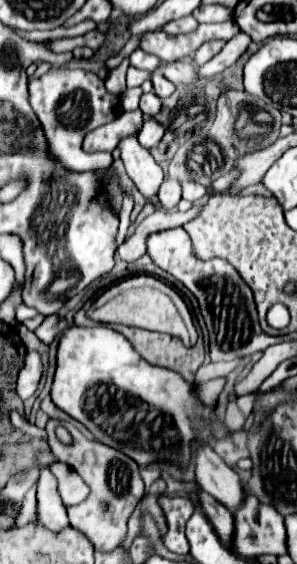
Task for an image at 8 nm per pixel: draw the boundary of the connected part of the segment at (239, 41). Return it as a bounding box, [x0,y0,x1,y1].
[196,33,250,79]

